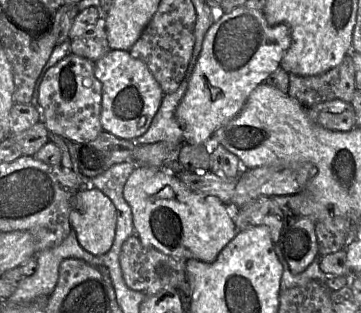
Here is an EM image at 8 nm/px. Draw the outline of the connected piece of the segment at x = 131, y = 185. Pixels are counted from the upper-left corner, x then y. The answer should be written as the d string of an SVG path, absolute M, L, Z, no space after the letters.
M137 165L124 186L123 196L131 208L139 240L177 258L212 263L237 233L233 208L215 196L191 191L167 167Z

